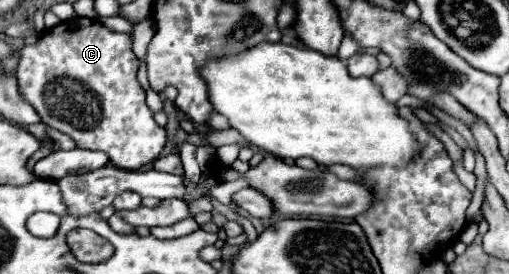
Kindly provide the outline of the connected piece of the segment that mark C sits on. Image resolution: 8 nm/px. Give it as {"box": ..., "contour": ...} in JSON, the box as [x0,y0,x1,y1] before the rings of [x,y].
{"box":[18,17,166,169],"contour":[[[76,17],[44,31],[36,45],[26,45],[22,49],[18,83],[20,93],[38,111],[40,119],[72,137],[76,147],[102,151],[120,169],[140,169],[162,153],[166,145],[166,129],[154,121],[154,113],[146,105],[146,91],[136,79],[138,67],[140,61],[132,53],[132,37],[128,33],[116,33],[106,29],[100,21]]]}

